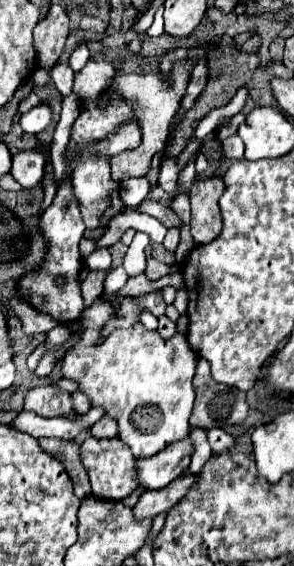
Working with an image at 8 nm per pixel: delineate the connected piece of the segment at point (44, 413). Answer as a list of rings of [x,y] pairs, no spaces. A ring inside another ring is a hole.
[[[52,385],[30,389],[26,395],[24,409],[34,411],[40,417],[78,417],[78,411],[72,403],[72,393],[58,391],[58,387]]]

